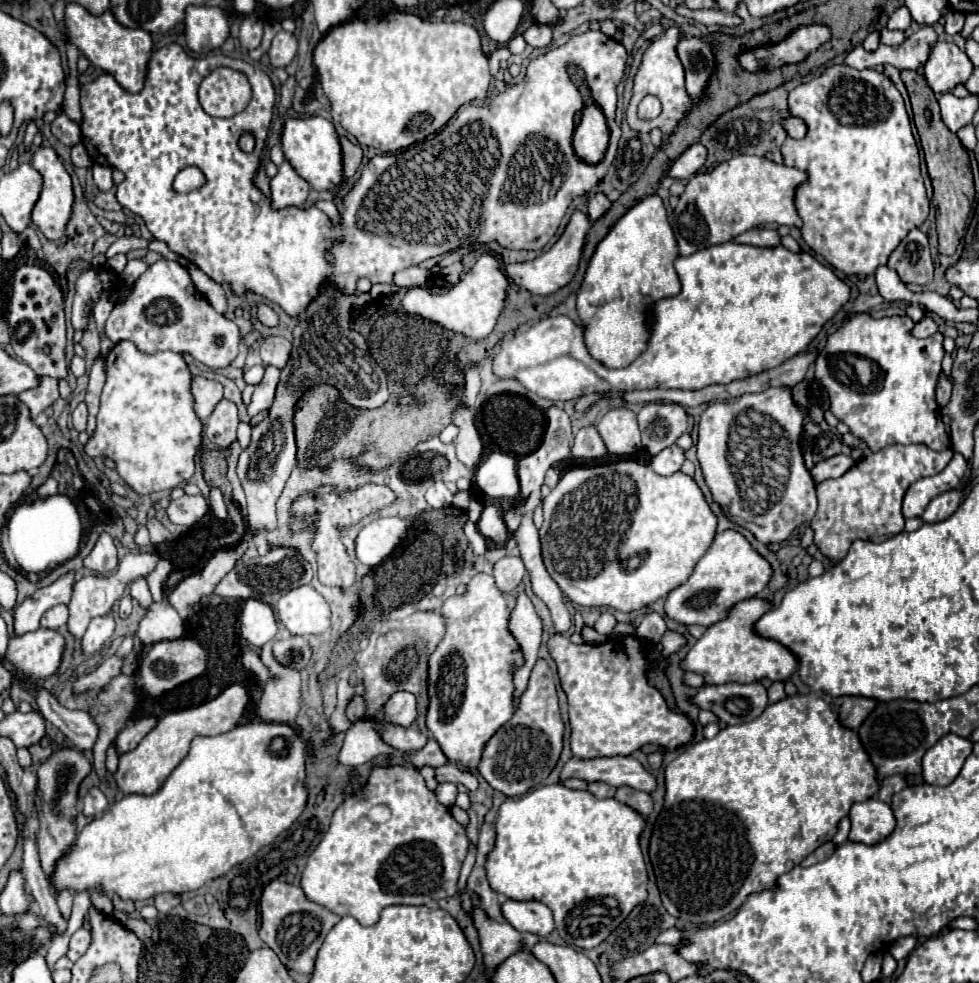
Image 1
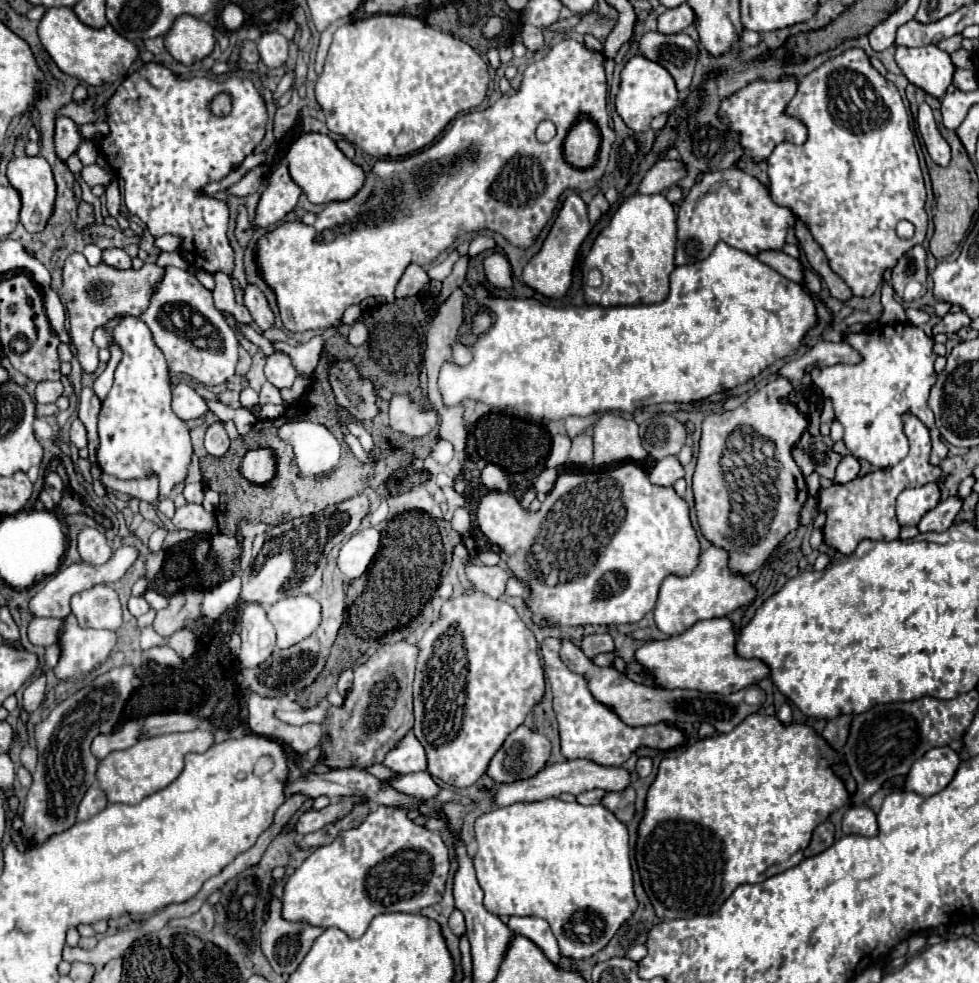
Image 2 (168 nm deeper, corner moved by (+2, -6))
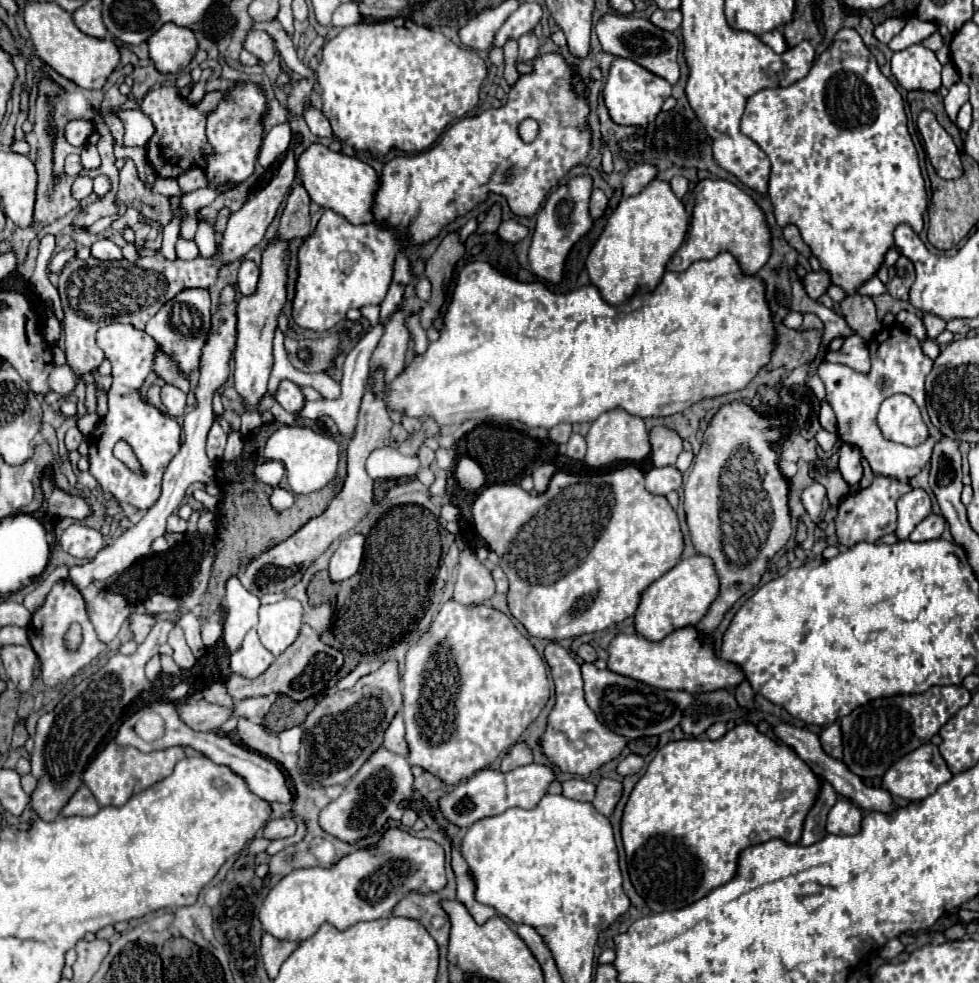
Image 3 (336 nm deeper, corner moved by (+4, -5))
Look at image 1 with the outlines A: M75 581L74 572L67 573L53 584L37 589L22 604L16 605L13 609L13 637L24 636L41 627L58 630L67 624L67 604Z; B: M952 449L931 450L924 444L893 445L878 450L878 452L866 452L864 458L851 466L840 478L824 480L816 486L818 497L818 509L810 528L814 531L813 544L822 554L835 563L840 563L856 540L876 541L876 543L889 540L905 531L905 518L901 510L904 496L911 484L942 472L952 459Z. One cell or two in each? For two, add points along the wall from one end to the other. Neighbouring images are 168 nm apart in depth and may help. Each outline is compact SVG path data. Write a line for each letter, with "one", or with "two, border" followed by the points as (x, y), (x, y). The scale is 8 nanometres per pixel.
A: two, border (66, 605), (64, 603), (52, 605), (41, 616), (41, 626)
B: one

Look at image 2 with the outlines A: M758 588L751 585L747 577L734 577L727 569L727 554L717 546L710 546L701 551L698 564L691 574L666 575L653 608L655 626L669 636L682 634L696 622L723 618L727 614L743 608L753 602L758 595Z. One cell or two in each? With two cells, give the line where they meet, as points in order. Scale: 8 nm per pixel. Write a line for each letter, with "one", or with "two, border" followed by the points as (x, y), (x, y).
A: one

